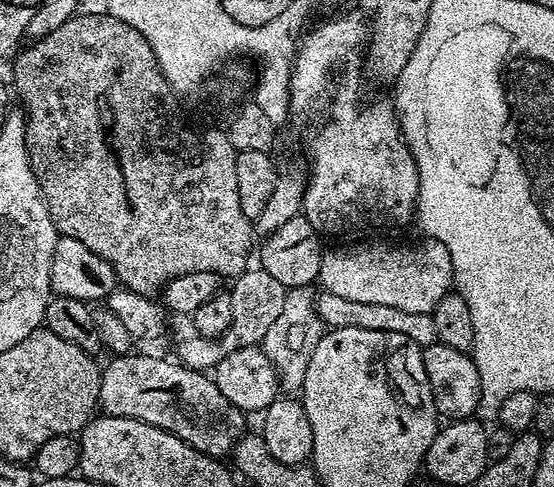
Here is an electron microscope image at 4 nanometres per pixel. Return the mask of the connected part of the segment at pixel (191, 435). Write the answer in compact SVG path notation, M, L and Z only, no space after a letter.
M113 356L112 362L103 366L98 405L107 416L129 417L150 423L201 451L211 450L211 445L215 443L216 436L224 425L225 446L236 444L236 429L245 428L245 414L235 409L226 395L218 391L215 380L207 372L190 369L172 359L163 361L160 357L132 356Z

